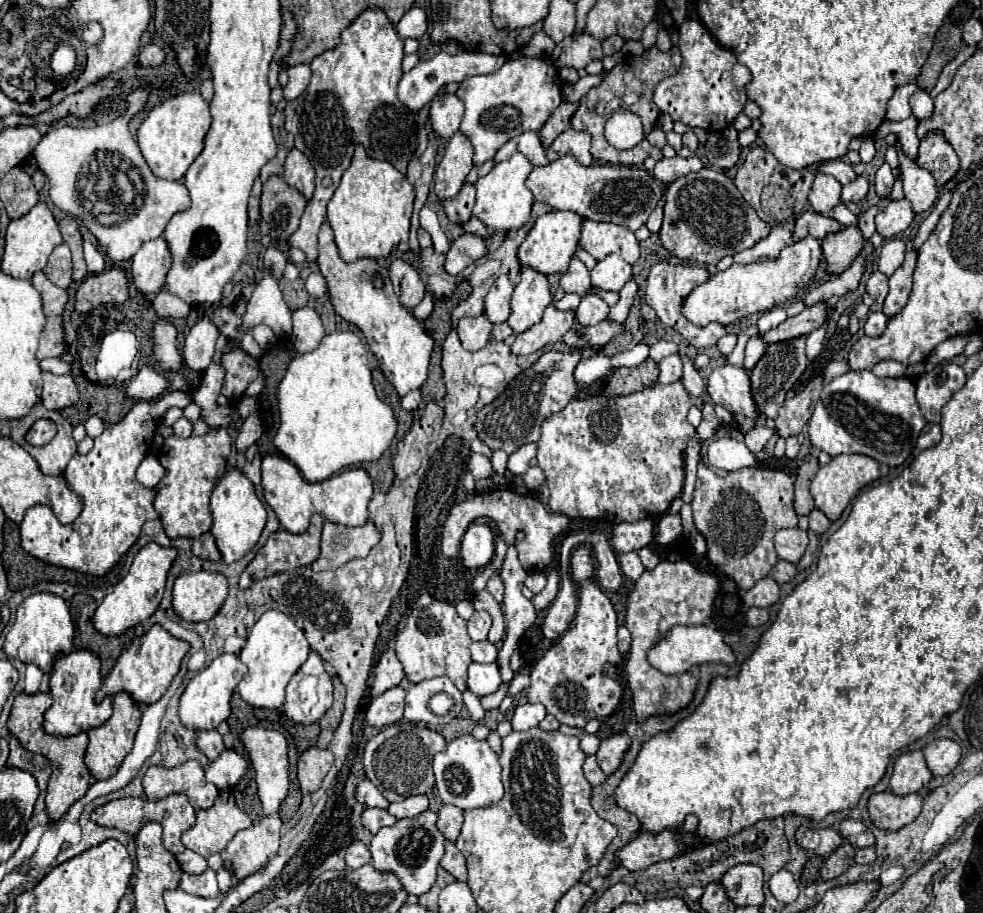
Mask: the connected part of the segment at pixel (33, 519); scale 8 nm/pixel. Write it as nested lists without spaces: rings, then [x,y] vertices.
[[[165,392],[159,400],[137,402],[121,422],[107,424],[103,434],[95,438],[91,452],[85,456],[75,454],[63,472],[67,486],[83,500],[81,514],[73,524],[63,526],[51,508],[29,508],[19,526],[23,550],[53,566],[79,570],[91,576],[105,576],[137,542],[143,522],[159,516],[153,508],[155,490],[147,490],[135,480],[135,470],[153,442],[157,428],[155,420],[159,420],[171,406],[185,408],[189,402],[191,398],[185,392]]]

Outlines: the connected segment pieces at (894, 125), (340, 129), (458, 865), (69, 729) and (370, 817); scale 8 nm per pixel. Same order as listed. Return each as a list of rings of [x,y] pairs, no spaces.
[[[909,116],[907,120],[901,120],[901,122],[889,122],[885,120],[881,124],[881,128],[875,132],[875,136],[885,136],[889,132],[893,132],[903,148],[903,152],[911,158],[915,158],[915,150],[919,148],[919,138],[915,134],[915,128],[917,128],[917,118],[915,116]]]
[[[379,8],[365,10],[343,30],[341,42],[333,50],[323,52],[321,56],[317,56],[311,62],[313,74],[311,74],[311,82],[309,82],[307,90],[299,98],[287,102],[285,130],[295,136],[295,148],[301,150],[303,154],[307,154],[307,158],[311,160],[311,164],[317,172],[315,194],[301,216],[301,224],[299,224],[297,232],[289,238],[289,246],[301,248],[307,254],[307,262],[317,260],[317,254],[319,254],[317,232],[319,232],[321,224],[327,220],[327,212],[325,212],[327,202],[331,200],[335,188],[339,186],[343,172],[351,164],[355,144],[363,144],[367,150],[367,156],[391,162],[401,174],[405,174],[405,170],[407,170],[407,162],[417,146],[417,136],[415,136],[413,112],[397,98],[397,82],[403,74],[401,60],[403,60],[403,40],[395,32],[395,28],[389,22],[389,18],[385,16],[385,12]]]
[[[445,842],[445,856],[441,858],[441,868],[445,868],[449,874],[453,874],[459,882],[467,882],[467,866],[465,856],[457,850],[453,842]]]
[[[75,650],[67,656],[59,656],[55,660],[55,668],[49,680],[49,694],[53,698],[51,708],[45,712],[43,730],[51,736],[75,736],[79,732],[89,732],[91,728],[101,726],[111,714],[111,698],[95,702],[95,694],[101,688],[101,662],[87,650]]]
[[[367,808],[363,812],[363,824],[371,834],[377,834],[379,828],[383,828],[383,826],[393,826],[395,822],[397,822],[397,818],[381,808]]]

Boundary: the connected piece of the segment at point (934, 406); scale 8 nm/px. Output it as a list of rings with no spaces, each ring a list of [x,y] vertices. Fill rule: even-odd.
[[[943,362],[917,380],[917,402],[927,422],[939,424],[941,408],[949,402],[951,394],[967,382],[965,370],[957,364]]]

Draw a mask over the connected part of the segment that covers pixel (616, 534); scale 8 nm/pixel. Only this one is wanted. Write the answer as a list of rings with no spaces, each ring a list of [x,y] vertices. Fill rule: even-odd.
[[[643,518],[635,524],[621,522],[613,528],[611,546],[615,552],[631,552],[649,546],[655,538],[655,522],[651,518]]]

